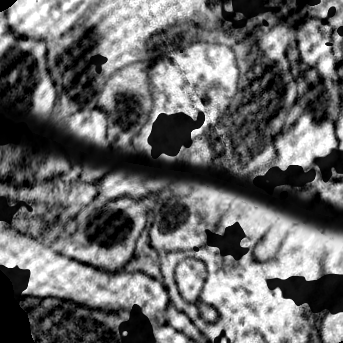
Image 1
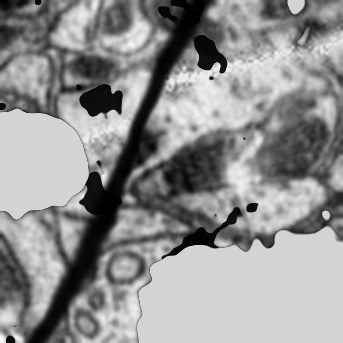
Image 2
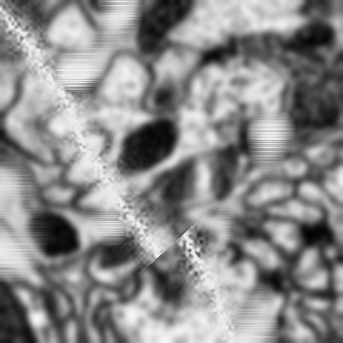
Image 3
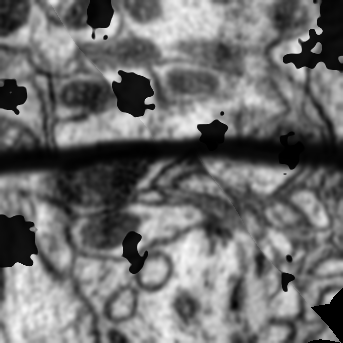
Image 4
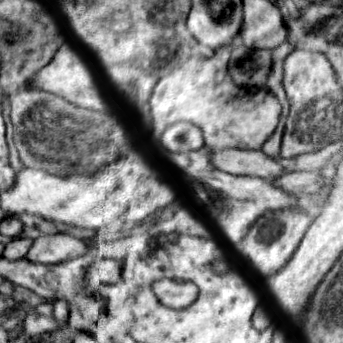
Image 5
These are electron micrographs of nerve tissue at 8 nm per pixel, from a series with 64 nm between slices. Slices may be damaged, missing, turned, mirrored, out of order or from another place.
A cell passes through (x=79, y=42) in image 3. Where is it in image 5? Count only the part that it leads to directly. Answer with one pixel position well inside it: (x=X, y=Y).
(x=261, y=28)

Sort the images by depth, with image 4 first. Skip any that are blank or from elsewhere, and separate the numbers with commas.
4, 2, 5, 1, 3

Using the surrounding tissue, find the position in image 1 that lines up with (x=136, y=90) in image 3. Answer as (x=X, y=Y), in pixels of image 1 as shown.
(x=97, y=135)

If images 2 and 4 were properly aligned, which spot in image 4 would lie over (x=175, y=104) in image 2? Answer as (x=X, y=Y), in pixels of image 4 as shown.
(x=167, y=124)

